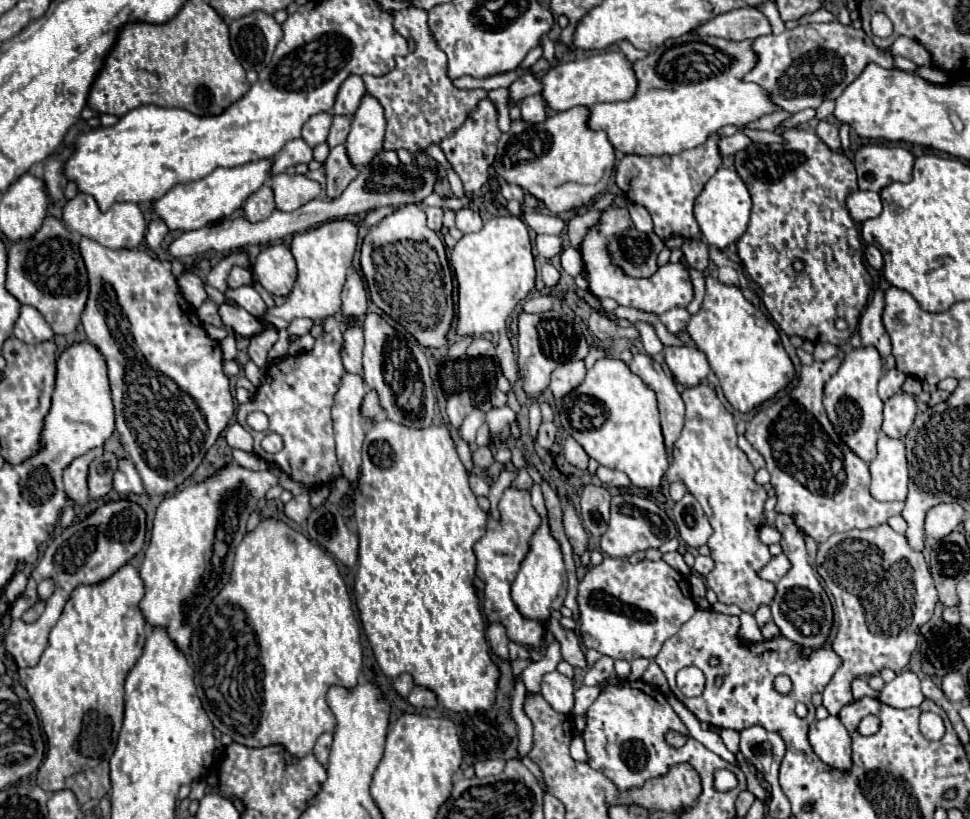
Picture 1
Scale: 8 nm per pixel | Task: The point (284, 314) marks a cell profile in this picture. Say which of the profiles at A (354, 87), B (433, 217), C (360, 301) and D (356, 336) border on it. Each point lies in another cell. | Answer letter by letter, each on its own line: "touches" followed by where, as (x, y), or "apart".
A: apart
B: apart
C: touches (342, 289)
D: apart

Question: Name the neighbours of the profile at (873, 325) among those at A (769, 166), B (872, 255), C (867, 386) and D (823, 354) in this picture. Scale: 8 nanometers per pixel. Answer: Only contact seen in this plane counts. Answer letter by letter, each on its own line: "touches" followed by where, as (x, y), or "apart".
A: touches (864, 309)
B: apart
C: touches (875, 349)
D: apart

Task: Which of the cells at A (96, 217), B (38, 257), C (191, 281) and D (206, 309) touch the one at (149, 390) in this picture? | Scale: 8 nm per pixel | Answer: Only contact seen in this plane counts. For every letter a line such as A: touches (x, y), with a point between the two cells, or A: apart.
A: touches (108, 246)
B: touches (87, 278)
C: touches (182, 294)
D: touches (198, 316)

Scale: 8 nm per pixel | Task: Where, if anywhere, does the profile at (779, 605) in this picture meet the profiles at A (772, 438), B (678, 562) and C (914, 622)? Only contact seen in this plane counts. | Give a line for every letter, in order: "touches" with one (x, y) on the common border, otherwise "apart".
A: touches (795, 520)
B: apart
C: touches (820, 580)

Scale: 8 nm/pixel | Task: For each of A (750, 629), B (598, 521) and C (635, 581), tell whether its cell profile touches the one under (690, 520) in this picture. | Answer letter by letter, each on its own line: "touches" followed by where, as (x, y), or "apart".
A: apart
B: apart
C: apart

